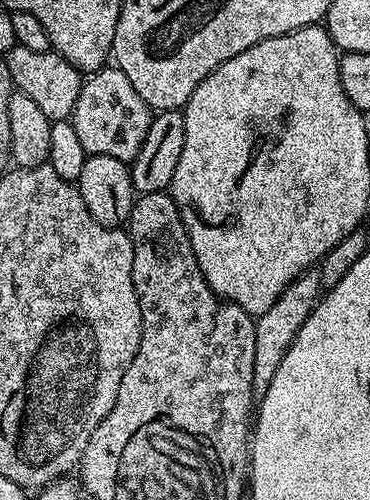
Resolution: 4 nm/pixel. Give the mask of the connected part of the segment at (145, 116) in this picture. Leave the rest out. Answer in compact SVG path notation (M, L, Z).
M107 66L83 79L72 123L76 138L80 138L80 146L84 146L87 154L108 154L111 158L133 162L140 146L144 146L144 134L148 134L151 119L152 109L136 94L132 82L128 82L118 67Z

